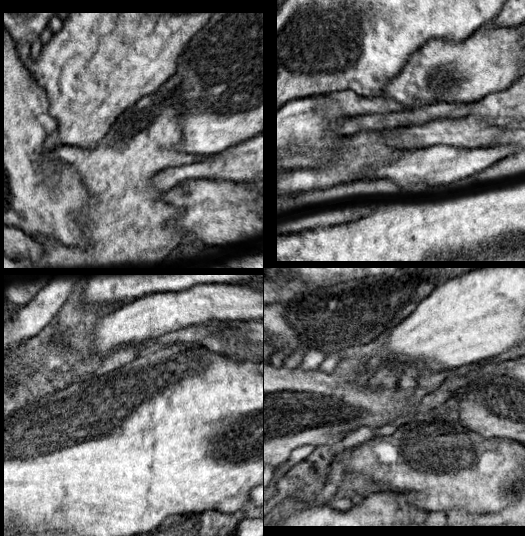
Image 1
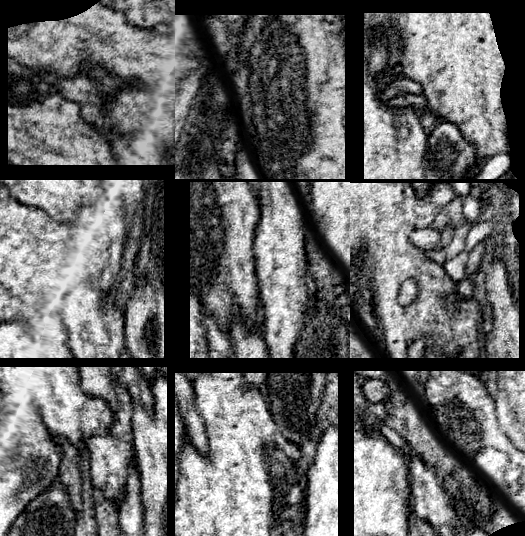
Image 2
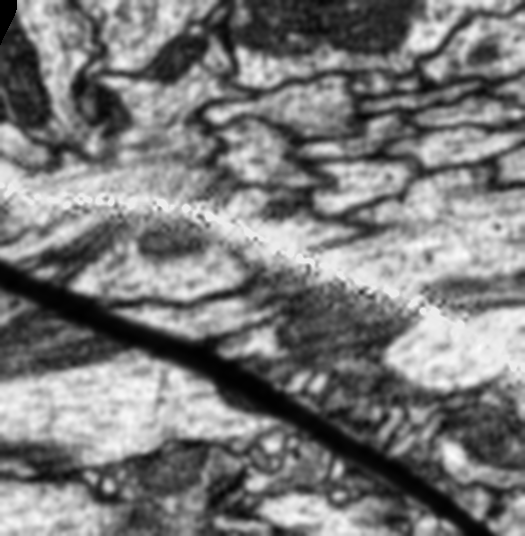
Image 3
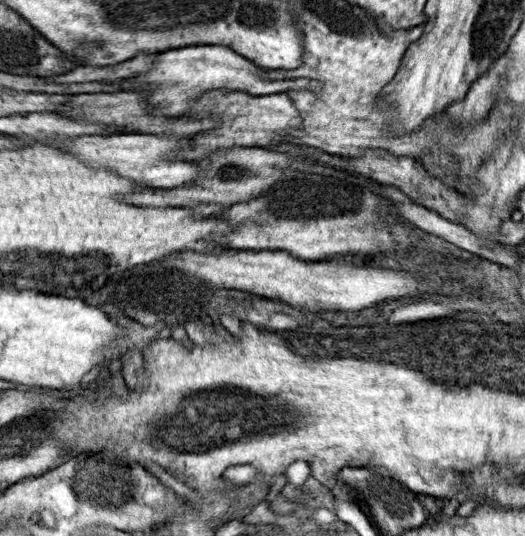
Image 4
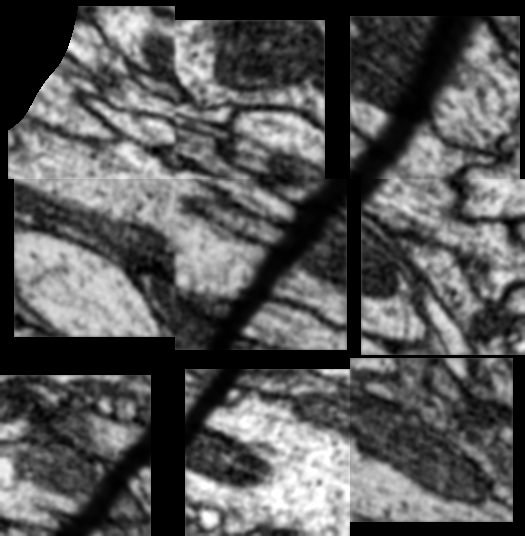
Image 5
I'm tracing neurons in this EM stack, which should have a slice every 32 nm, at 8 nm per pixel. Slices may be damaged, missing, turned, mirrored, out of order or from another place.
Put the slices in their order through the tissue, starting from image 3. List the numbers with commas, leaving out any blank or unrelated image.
3, 1, 5, 4, 2

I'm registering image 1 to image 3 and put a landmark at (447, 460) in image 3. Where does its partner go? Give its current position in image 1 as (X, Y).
(464, 417)

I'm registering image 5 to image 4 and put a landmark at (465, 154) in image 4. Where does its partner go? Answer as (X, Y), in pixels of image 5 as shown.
(506, 266)

